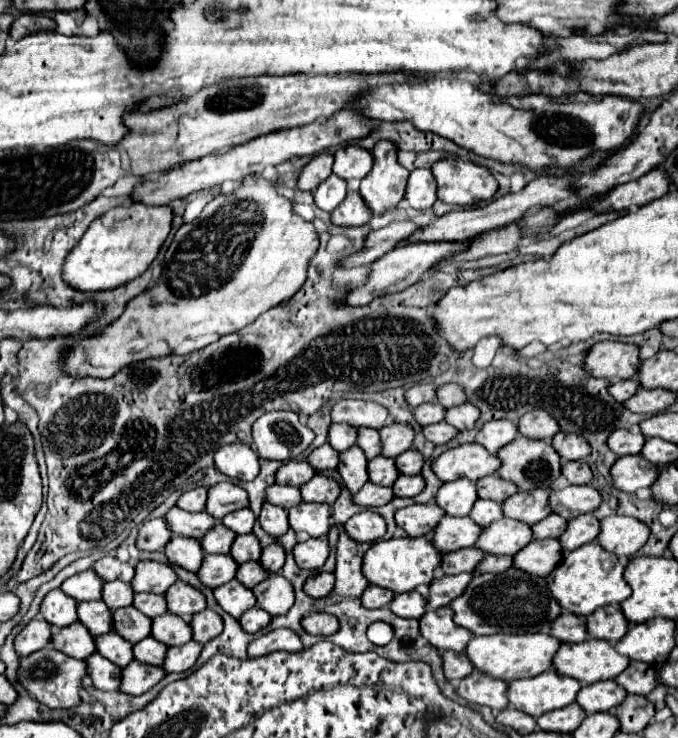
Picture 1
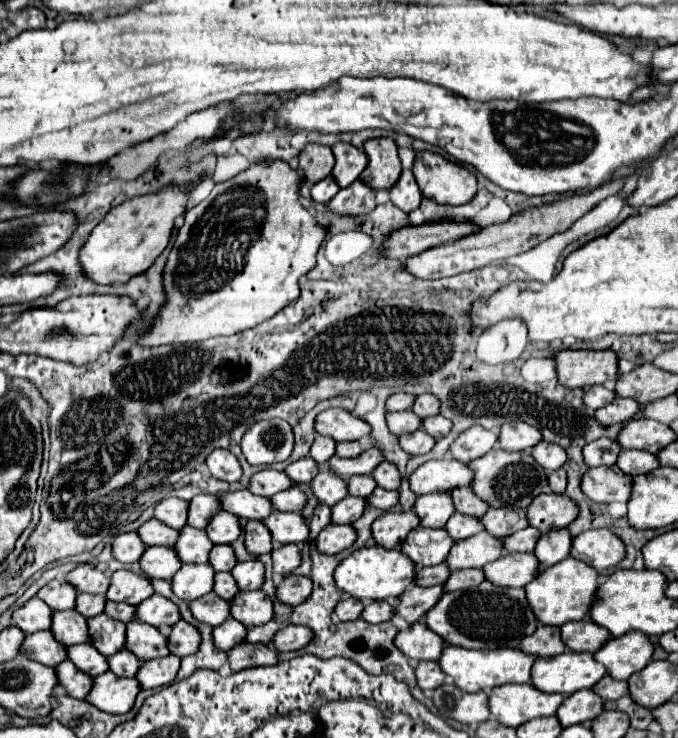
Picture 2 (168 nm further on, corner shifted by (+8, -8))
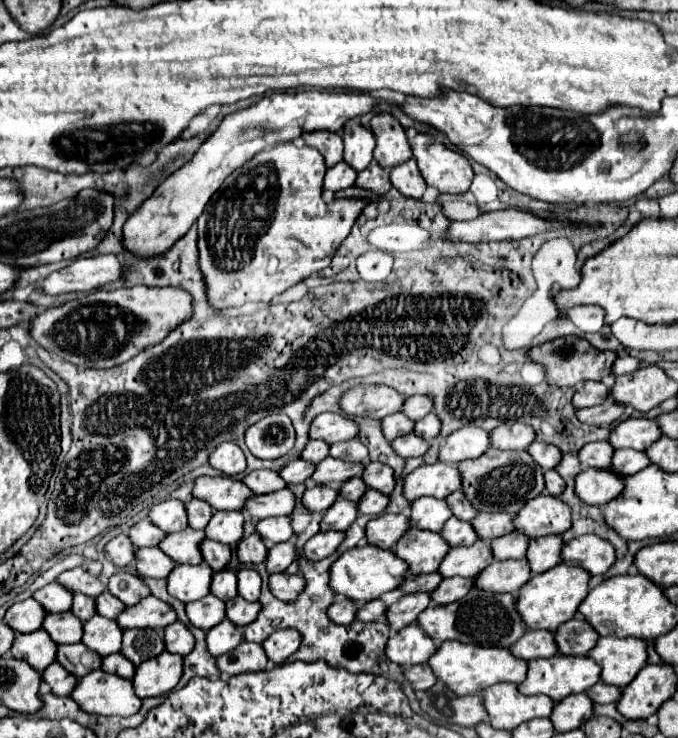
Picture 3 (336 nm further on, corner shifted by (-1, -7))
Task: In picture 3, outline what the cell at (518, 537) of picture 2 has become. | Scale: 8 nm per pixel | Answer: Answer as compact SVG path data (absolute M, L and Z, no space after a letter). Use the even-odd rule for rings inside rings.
M516 531L496 537L490 541L490 549L496 561L506 561L506 559L524 559L526 549L528 549L528 537L520 535Z

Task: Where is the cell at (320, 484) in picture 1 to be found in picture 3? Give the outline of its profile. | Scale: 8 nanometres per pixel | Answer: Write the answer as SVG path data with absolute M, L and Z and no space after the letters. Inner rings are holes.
M280 489L268 495L252 495L242 507L242 513L250 513L256 519L266 519L274 515L290 515L294 509L294 495L290 489Z

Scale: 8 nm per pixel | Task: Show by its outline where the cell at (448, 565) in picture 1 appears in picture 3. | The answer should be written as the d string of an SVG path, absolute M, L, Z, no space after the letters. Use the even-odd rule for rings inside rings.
M428 573L428 575L414 575L414 577L406 577L404 583L398 587L402 593L416 593L416 591L434 591L438 587L438 583L442 581L442 577L438 573Z

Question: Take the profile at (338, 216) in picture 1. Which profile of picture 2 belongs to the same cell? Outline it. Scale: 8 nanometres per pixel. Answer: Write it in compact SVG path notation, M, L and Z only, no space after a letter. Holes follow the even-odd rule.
M355 180L355 184L351 184L351 188L339 190L327 206L331 212L335 212L339 216L369 214L375 208L375 192L371 188L367 188L361 180Z

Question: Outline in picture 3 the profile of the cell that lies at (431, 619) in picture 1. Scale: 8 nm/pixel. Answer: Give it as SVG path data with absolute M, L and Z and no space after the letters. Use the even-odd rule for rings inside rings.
M414 623L400 629L386 643L386 659L398 663L400 667L426 663L434 651L436 643L428 639L428 635L424 635L424 631Z

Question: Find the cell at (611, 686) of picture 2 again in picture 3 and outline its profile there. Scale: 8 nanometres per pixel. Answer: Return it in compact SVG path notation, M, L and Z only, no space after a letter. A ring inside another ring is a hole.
M596 683L586 691L586 695L592 699L592 703L616 703L620 699L620 689Z

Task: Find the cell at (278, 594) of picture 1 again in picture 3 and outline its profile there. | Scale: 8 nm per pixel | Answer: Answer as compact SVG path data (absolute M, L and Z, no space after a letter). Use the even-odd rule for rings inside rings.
M240 597L226 601L226 619L230 619L236 627L244 627L256 619L260 611L260 603L248 603Z

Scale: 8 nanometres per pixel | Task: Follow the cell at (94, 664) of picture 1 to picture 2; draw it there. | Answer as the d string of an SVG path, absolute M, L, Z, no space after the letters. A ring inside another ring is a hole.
M71 660L61 662L55 670L57 670L59 684L65 686L65 690L67 690L69 696L81 698L81 700L87 698L87 692L91 690L91 678L85 676L85 672L79 672L79 668L75 668L71 664Z

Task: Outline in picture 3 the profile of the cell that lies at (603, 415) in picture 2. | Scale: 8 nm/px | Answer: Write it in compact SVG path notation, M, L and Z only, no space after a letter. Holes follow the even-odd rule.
M608 397L604 399L604 403L596 407L576 409L576 417L580 419L580 423L588 423L588 425L612 425L622 415L622 411L624 407Z

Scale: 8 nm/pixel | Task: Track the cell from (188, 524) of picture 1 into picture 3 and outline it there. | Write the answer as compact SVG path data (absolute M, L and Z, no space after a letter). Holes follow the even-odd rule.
M142 519L130 527L128 537L134 547L154 547L164 539L164 531L154 527L148 519Z

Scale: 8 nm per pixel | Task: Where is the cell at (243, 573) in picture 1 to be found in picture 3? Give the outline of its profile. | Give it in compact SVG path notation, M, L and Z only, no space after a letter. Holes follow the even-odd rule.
M228 569L218 571L212 575L212 583L210 583L210 591L212 595L216 595L222 601L228 601L232 597L238 595L238 585L236 585L236 575Z

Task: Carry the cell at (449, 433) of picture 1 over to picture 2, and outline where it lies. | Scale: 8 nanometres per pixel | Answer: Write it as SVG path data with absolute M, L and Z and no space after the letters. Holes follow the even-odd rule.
M417 430L407 436L401 436L399 444L407 454L415 456L415 454L427 454L435 446L435 438L427 436L427 432L423 432L423 430Z

